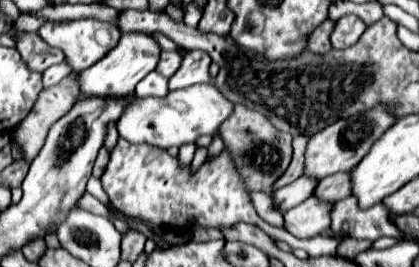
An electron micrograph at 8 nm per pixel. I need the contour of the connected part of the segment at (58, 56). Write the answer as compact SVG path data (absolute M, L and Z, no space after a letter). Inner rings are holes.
M20 33L20 35L16 35L16 43L18 43L16 49L18 49L20 57L32 71L42 73L48 67L64 61L64 55L60 53L60 49L52 49L50 45L44 45L44 41L40 41L38 33Z

